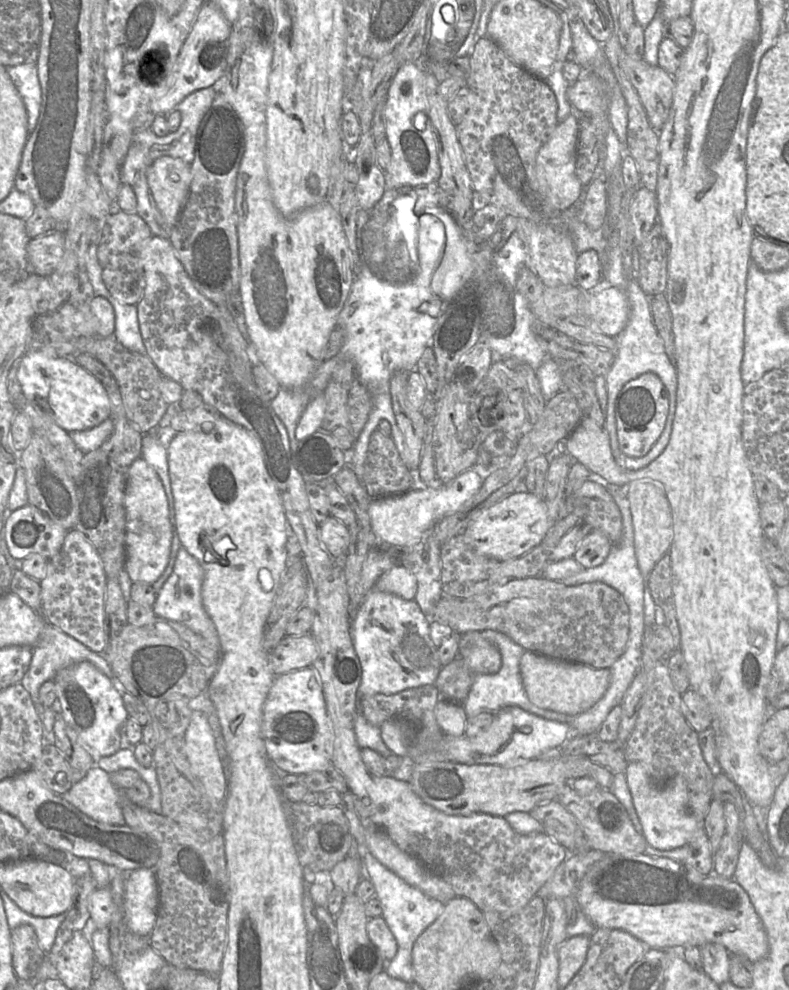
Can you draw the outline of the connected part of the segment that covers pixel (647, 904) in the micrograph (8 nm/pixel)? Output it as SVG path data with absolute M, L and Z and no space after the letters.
M606 853L588 868L579 883L576 900L595 929L624 930L647 948L674 951L683 957L687 947L718 943L730 954L745 957L752 963L768 954L769 942L765 927L744 889L734 879L699 874L685 862L651 857L644 853Z

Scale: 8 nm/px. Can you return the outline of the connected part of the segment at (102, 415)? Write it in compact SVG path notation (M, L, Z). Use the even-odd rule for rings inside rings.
M28 350L20 359L17 378L24 397L39 405L67 432L88 430L111 416L106 388L73 359L44 351Z

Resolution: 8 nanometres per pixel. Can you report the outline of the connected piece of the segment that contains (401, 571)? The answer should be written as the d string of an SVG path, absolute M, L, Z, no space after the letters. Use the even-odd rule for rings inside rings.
M397 564L378 578L374 588L406 600L413 600L417 593L417 579L402 564Z

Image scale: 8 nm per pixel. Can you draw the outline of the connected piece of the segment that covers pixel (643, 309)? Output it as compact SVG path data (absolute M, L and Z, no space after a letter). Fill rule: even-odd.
M623 279L623 281L628 285L628 288L623 290L629 302L628 322L624 330L615 338L615 360L611 369L607 373L606 377L595 376L595 393L600 408L603 413L605 413L604 416L606 420L604 428L605 432L608 432L608 436L610 438L610 448L615 461L619 466L628 470L639 470L648 466L658 456L660 456L670 440L676 412L677 372L675 366L669 360L663 346L663 341L659 337L653 324L649 307L649 297L647 297L647 295L643 292L637 279ZM646 372L655 373L666 387L669 395L669 412L664 429L658 440L646 455L635 458L624 455L619 448L615 419L615 401L620 390L627 382Z

